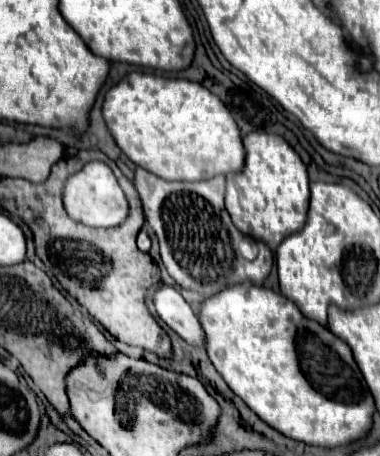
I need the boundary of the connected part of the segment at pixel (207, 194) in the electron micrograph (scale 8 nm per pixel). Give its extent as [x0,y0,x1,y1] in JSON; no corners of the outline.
[134,167,274,297]

